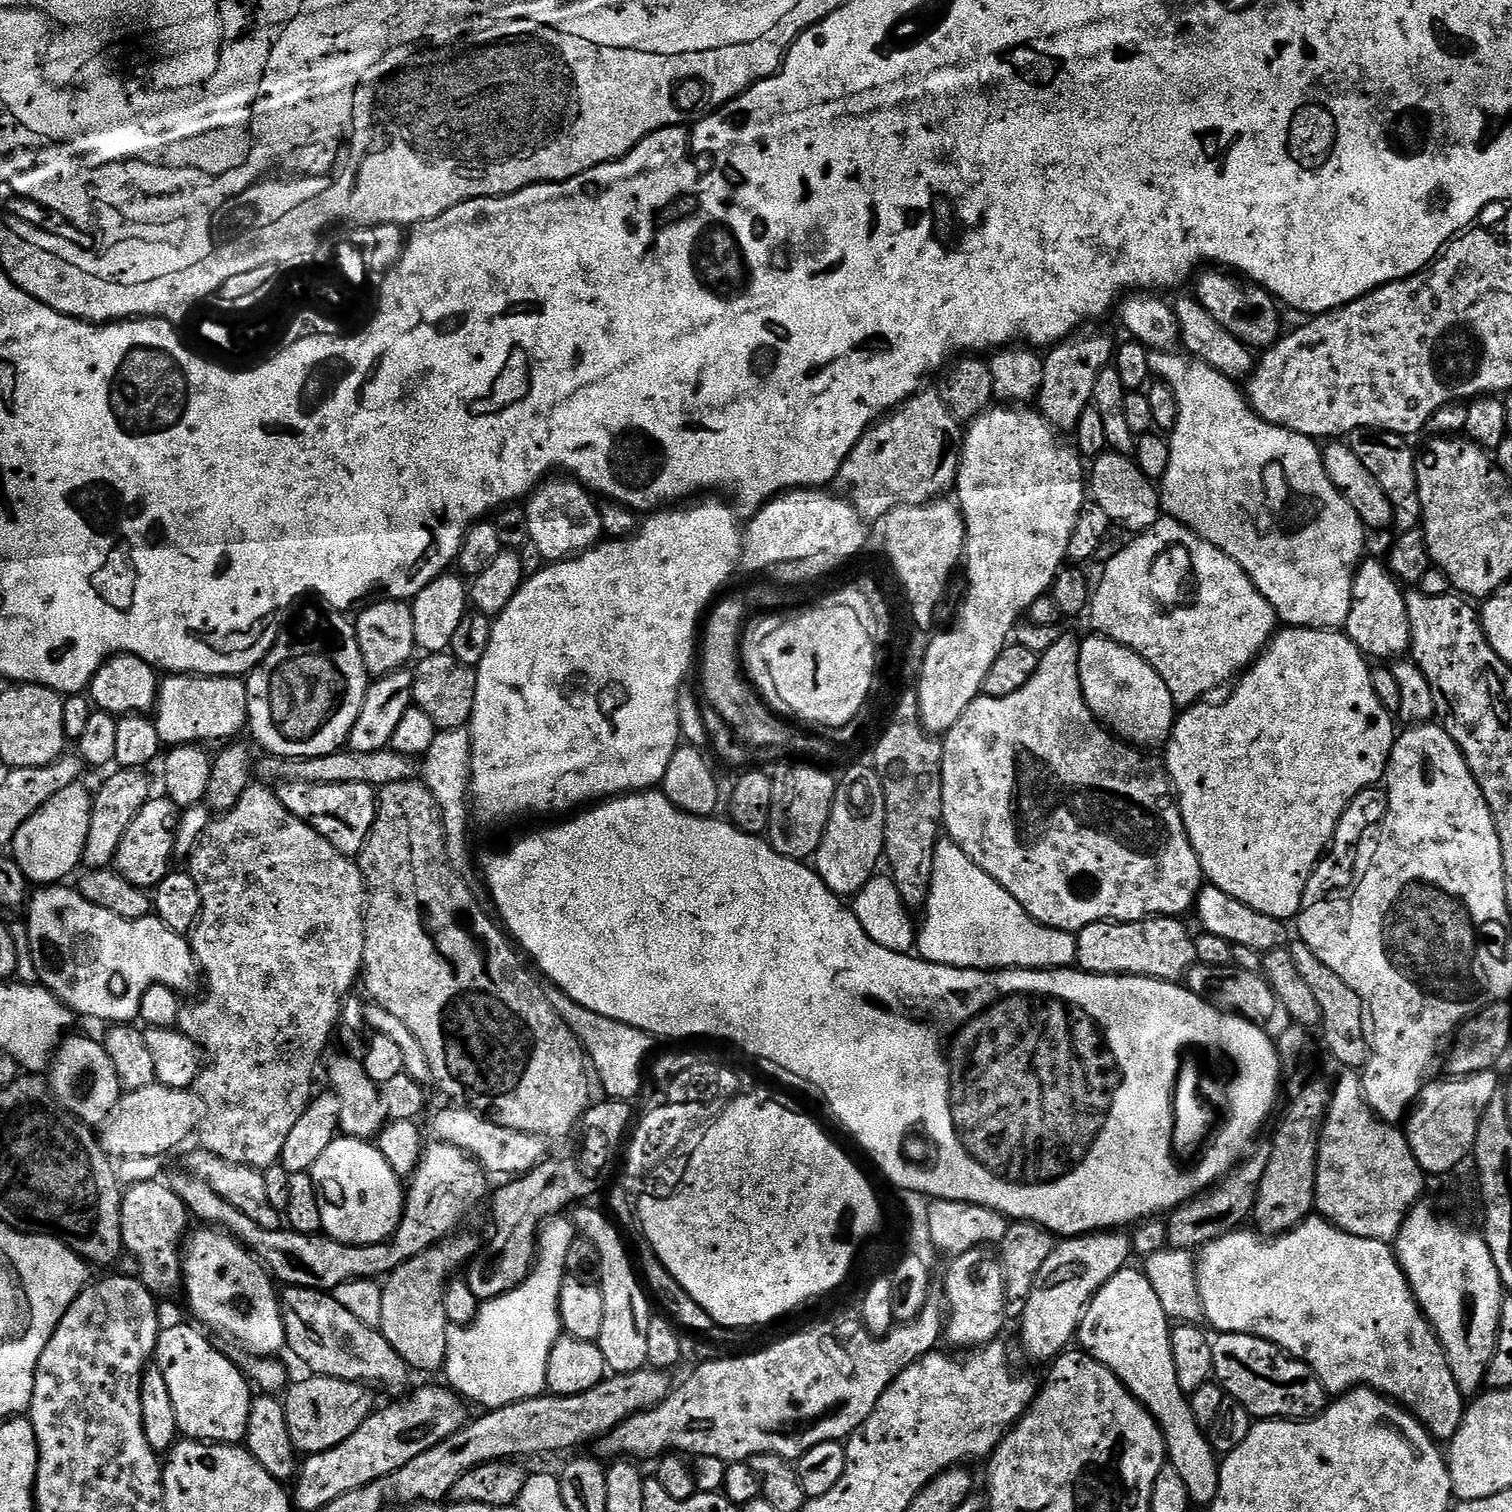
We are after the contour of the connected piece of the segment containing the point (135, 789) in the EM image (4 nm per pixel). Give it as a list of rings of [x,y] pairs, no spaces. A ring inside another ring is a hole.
[[[122,768],[113,773],[101,786],[100,793],[97,791],[92,797],[93,813],[90,814],[90,830],[82,863],[88,870],[113,867],[118,850],[122,846],[122,838],[126,830],[130,830],[130,822],[138,818],[142,806],[146,806],[153,795],[152,784],[144,777],[145,773],[141,769]]]

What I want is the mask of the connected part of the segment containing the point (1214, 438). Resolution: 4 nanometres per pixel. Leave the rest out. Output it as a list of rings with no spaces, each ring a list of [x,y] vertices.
[[[1180,350],[1149,351],[1148,357],[1152,376],[1167,384],[1170,390],[1174,390],[1174,398],[1178,398],[1178,422],[1176,429],[1170,434],[1170,470],[1166,470],[1163,480],[1158,484],[1163,511],[1178,523],[1185,524],[1191,532],[1198,533],[1206,542],[1218,546],[1218,550],[1222,550],[1230,558],[1234,558],[1234,562],[1238,562],[1238,566],[1242,566],[1242,570],[1246,570],[1246,574],[1252,579],[1254,586],[1258,586],[1262,598],[1266,598],[1266,602],[1270,602],[1270,606],[1274,606],[1277,621],[1294,628],[1343,629],[1347,625],[1352,605],[1352,587],[1356,569],[1360,567],[1366,556],[1364,553],[1366,529],[1364,523],[1358,518],[1354,506],[1350,506],[1350,502],[1346,502],[1346,498],[1337,490],[1334,482],[1330,482],[1324,469],[1321,445],[1310,436],[1291,432],[1288,428],[1279,428],[1276,424],[1263,420],[1249,404],[1247,395],[1241,389],[1240,392],[1236,389],[1239,388],[1237,381],[1231,380],[1226,374],[1218,374],[1218,370],[1214,370],[1214,366],[1206,366],[1206,362]]]

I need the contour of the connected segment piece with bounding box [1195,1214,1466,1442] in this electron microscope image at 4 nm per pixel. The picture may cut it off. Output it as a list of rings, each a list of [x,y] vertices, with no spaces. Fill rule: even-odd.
[[[1319,1214],[1309,1216],[1296,1228],[1291,1228],[1289,1232],[1285,1232],[1283,1236],[1277,1236],[1264,1242],[1268,1244],[1260,1244],[1262,1236],[1259,1231],[1244,1231],[1231,1232],[1199,1249],[1198,1259],[1195,1261],[1197,1286],[1200,1290],[1203,1319],[1208,1320],[1209,1324],[1207,1327],[1209,1329],[1216,1328],[1217,1333],[1237,1332],[1268,1340],[1272,1344],[1278,1345],[1289,1356],[1294,1356],[1304,1364],[1311,1366],[1329,1397],[1339,1398],[1345,1392],[1351,1392],[1353,1388],[1371,1388],[1372,1391],[1378,1392],[1407,1408],[1420,1421],[1420,1425],[1432,1435],[1433,1440],[1437,1442],[1452,1441],[1454,1434],[1458,1434],[1464,1421],[1466,1397],[1458,1390],[1458,1382],[1454,1382],[1454,1374],[1450,1370],[1444,1348],[1440,1345],[1440,1339],[1436,1337],[1435,1330],[1428,1323],[1428,1319],[1424,1317],[1420,1303],[1416,1301],[1412,1287],[1408,1284],[1406,1274],[1400,1268],[1400,1263],[1396,1261],[1393,1245],[1380,1240],[1371,1240],[1369,1237],[1356,1237],[1354,1234],[1346,1233]]]

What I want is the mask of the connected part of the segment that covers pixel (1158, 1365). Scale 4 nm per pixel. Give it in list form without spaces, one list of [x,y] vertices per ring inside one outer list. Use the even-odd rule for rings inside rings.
[[[1125,1270],[1110,1278],[1110,1282],[1094,1294],[1080,1323],[1078,1344],[1099,1364],[1109,1368],[1128,1387],[1132,1397],[1153,1416],[1164,1435],[1166,1460],[1176,1471],[1179,1485],[1188,1491],[1193,1505],[1210,1506],[1214,1498],[1218,1498],[1220,1460],[1205,1429],[1196,1421],[1191,1399],[1182,1386],[1178,1386],[1170,1319],[1145,1273],[1132,1271]]]

